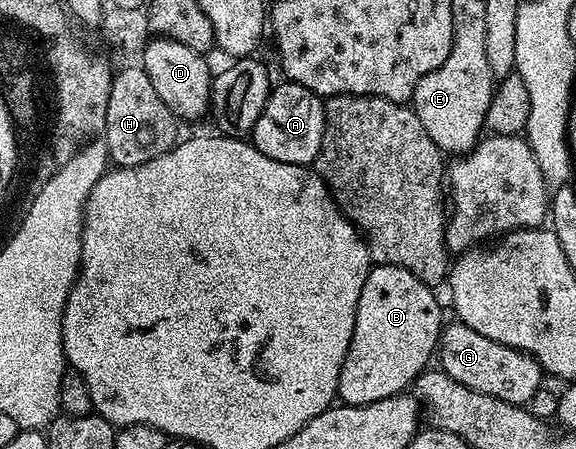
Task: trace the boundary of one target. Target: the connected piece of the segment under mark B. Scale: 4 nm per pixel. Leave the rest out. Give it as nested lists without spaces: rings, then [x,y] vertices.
[[[390,264],[370,267],[363,294],[359,294],[351,346],[339,374],[337,400],[342,405],[370,404],[402,395],[426,371],[425,363],[434,359],[443,331],[441,304],[433,292],[411,270]]]

